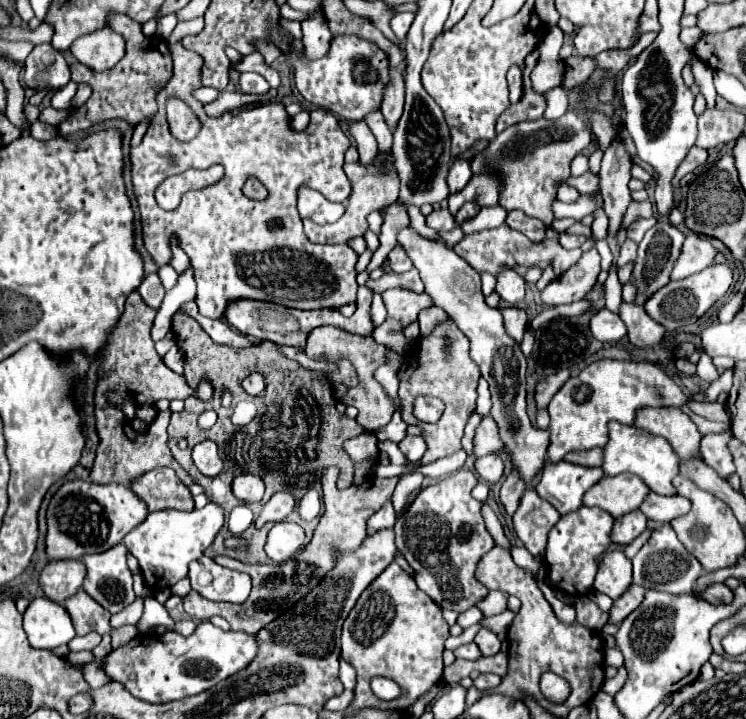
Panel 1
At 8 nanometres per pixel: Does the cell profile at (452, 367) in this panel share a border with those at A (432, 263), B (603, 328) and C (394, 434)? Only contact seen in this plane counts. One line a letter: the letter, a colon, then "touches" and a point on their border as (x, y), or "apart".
A: touches (468, 345)
B: apart
C: touches (402, 417)

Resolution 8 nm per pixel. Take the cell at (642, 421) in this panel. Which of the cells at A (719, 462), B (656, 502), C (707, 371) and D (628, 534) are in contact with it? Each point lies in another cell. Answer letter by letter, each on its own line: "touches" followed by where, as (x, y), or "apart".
A: touches (699, 448)
B: apart
C: apart
D: apart

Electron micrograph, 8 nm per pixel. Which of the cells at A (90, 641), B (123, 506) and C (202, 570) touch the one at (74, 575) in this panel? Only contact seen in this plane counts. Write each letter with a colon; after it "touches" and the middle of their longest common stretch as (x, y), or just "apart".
A: apart
B: touches (65, 559)
C: apart

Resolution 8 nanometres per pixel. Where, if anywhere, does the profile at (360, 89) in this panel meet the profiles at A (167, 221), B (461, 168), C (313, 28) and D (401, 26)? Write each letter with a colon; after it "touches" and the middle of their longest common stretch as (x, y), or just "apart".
A: touches (328, 111)
B: apart
C: touches (317, 58)
D: apart

